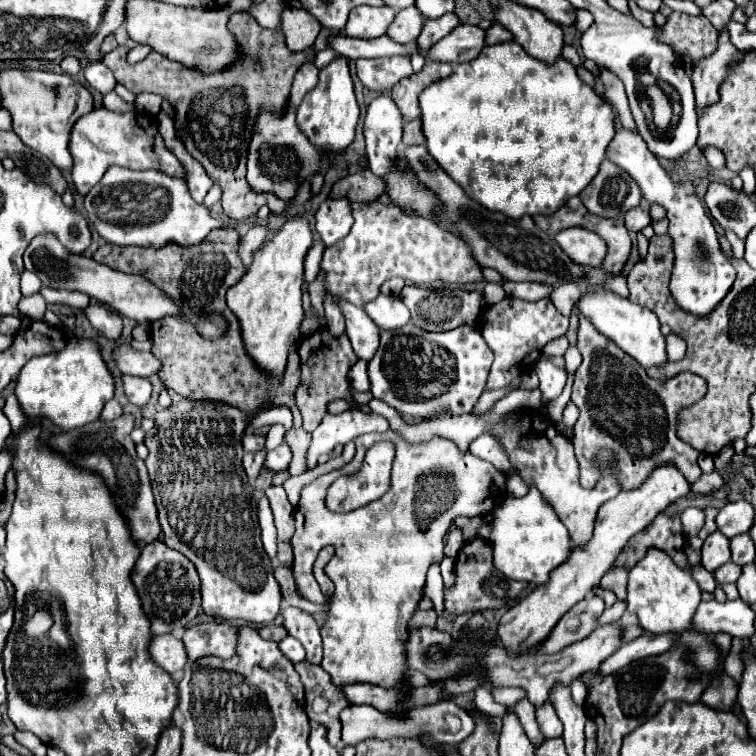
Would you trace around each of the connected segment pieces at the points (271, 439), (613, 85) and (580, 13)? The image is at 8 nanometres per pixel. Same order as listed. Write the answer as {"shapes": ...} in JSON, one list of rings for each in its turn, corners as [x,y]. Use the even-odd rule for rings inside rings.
{"shapes":[[[[274,424],[266,435],[266,450],[274,450],[276,446],[280,446],[284,440],[284,434],[286,434],[286,428],[282,424]]],[[[598,66],[598,68],[600,68],[600,82],[604,86],[604,98],[616,108],[624,128],[626,130],[636,130],[632,114],[630,114],[630,108],[628,108],[626,92],[622,88],[622,80],[618,80],[612,72],[606,72],[606,68],[602,68],[602,66]]],[[[576,10],[576,22],[574,22],[574,26],[576,26],[578,32],[584,34],[584,32],[590,28],[592,22],[594,22],[594,20],[592,20],[590,12],[586,12],[586,10]]]]}

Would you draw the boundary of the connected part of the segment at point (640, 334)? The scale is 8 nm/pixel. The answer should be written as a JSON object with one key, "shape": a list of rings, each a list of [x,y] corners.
{"shape":[[[598,290],[598,292],[588,292],[580,298],[580,302],[576,304],[576,308],[592,320],[592,324],[604,334],[608,336],[614,344],[618,344],[626,354],[630,354],[632,358],[636,358],[640,362],[642,368],[660,368],[664,364],[668,364],[668,356],[666,356],[666,336],[660,330],[660,320],[658,316],[644,308],[638,306],[614,292],[608,290]]]}

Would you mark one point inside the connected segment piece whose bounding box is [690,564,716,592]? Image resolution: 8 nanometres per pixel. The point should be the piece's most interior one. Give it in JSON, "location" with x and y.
{"location":[705,580]}

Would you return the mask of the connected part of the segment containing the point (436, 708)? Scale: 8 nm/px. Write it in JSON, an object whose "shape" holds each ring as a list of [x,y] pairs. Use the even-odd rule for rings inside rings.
{"shape":[[[452,700],[422,706],[422,708],[412,708],[410,712],[406,712],[406,716],[390,716],[388,712],[380,712],[366,704],[362,704],[362,706],[350,704],[340,712],[340,724],[342,724],[342,742],[348,746],[356,746],[358,742],[368,740],[368,738],[420,740],[422,736],[430,736],[430,740],[434,740],[436,744],[446,744],[448,748],[454,748],[458,742],[462,742],[474,730],[474,718],[466,710],[458,708]]]}

